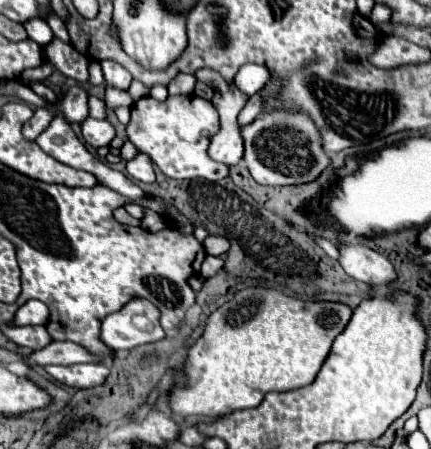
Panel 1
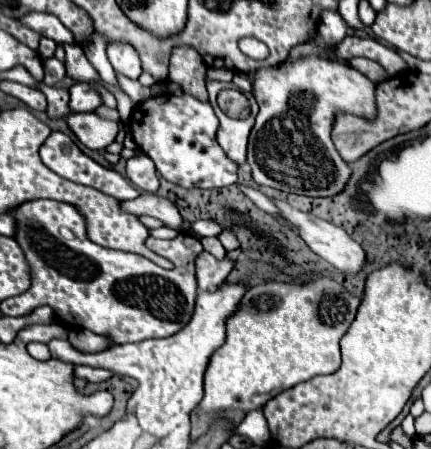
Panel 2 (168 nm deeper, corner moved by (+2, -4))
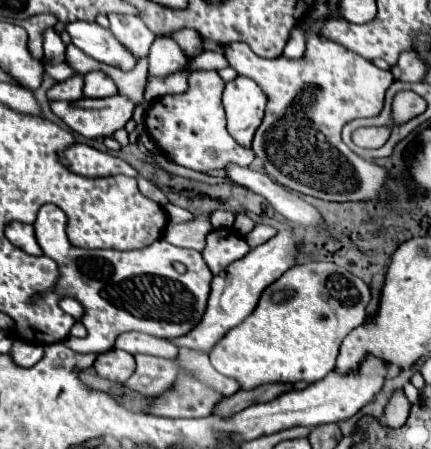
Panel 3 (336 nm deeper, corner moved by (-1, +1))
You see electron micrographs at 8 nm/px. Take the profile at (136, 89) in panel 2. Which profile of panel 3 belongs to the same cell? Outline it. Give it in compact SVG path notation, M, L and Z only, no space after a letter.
M83 21L67 23L65 29L69 31L71 41L89 57L119 67L123 71L131 71L135 67L137 63L135 55L127 47L123 47L109 29L97 23L83 23Z

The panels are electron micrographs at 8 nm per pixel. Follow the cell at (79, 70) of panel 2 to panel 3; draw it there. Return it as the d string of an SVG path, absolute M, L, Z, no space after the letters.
M63 61L63 63L57 63L57 65L53 65L51 69L45 69L45 75L49 75L51 79L55 79L55 81L63 81L63 79L67 79L67 77L71 77L71 75L75 75L75 71Z

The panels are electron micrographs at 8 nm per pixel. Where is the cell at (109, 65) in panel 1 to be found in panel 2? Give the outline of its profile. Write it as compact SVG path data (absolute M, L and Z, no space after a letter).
M118 42L118 44L108 46L108 60L110 60L116 74L122 74L130 80L138 80L138 76L142 74L138 54L126 42Z

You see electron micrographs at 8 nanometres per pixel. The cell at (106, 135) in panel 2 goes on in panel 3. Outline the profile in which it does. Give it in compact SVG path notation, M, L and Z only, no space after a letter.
M117 93L105 99L79 99L73 103L53 101L51 109L75 133L95 139L109 137L117 129L123 129L133 115L135 103Z

